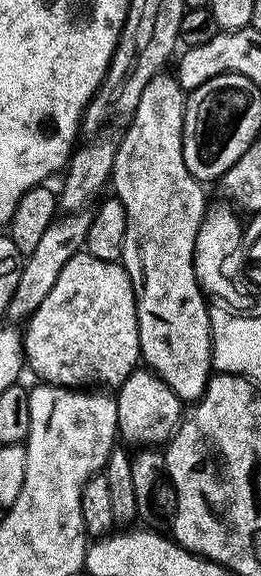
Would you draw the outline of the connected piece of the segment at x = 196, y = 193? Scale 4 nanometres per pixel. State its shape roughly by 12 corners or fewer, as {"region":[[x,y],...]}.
{"region":[[188,93],[140,94],[116,151],[142,361],[183,403],[212,376]]}

